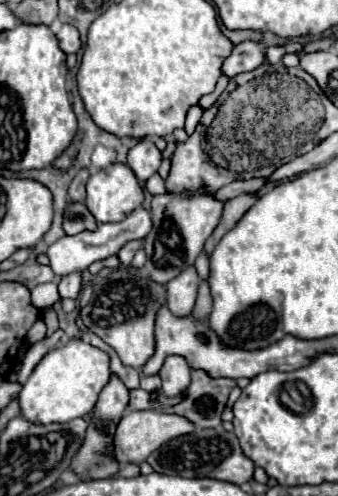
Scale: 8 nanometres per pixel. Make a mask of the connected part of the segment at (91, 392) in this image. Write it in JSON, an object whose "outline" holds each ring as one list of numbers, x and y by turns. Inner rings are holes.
{"outline":[[72,339,62,347,50,349,40,363,34,367,30,379,22,385,22,391,18,393,18,403,22,417,30,423,68,423,70,419,88,415,96,399,102,391,102,387,110,379,110,359,104,351,92,347,90,343,84,343,82,339]]}

